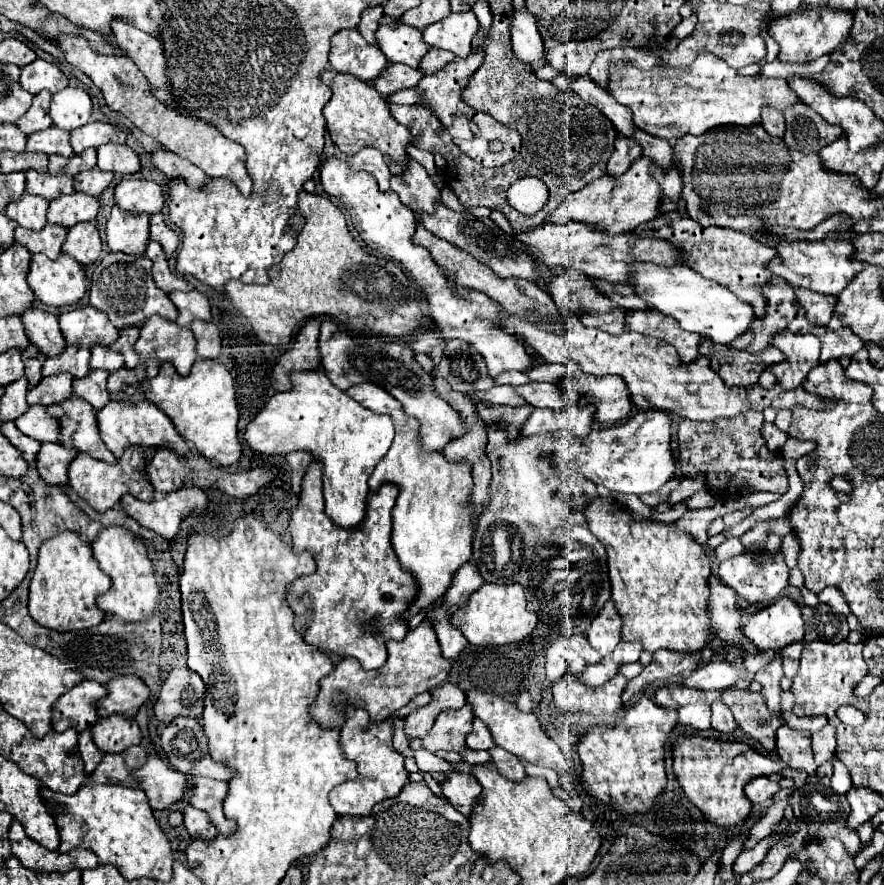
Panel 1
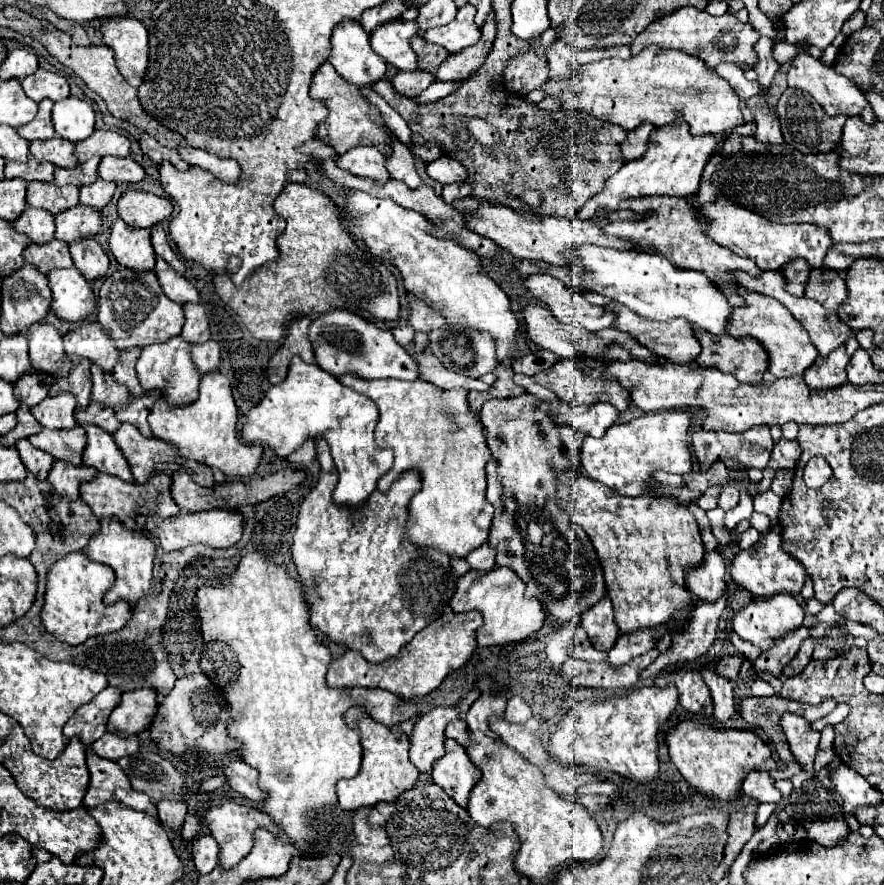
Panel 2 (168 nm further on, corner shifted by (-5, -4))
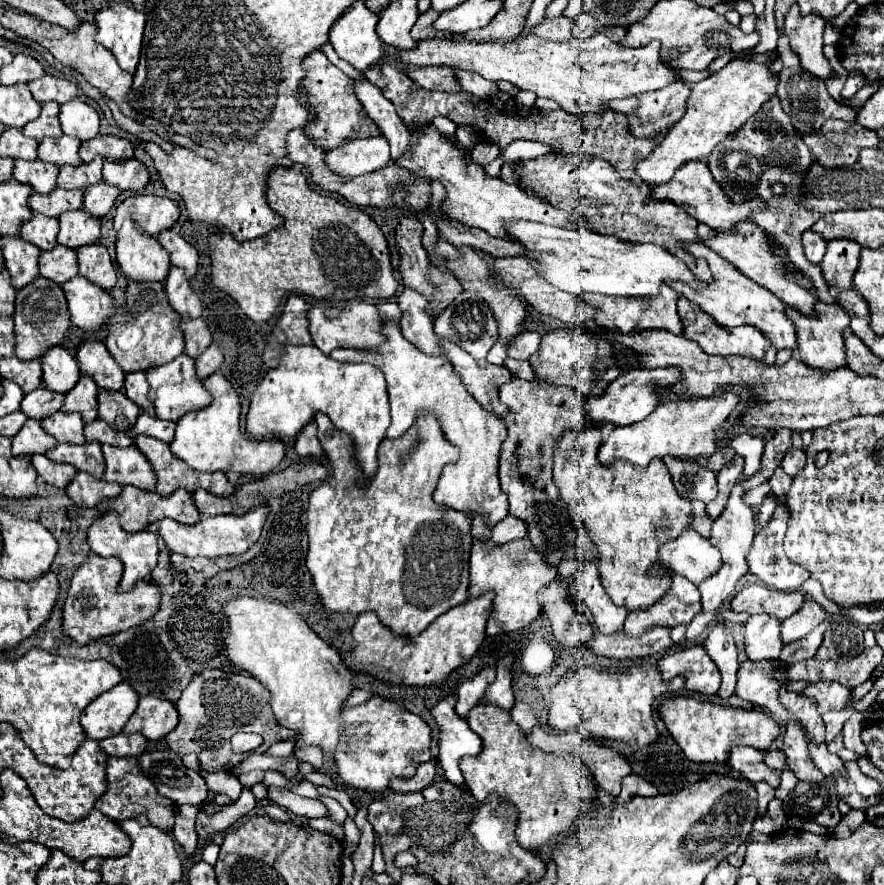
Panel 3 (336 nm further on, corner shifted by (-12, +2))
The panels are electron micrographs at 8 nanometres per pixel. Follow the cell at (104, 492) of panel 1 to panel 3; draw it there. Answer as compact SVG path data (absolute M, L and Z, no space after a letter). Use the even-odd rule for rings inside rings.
M123 485L121 495L111 497L111 499L101 499L99 505L97 505L97 511L101 511L101 513L107 513L111 509L115 509L121 515L121 527L129 533L141 531L151 521L157 521L157 519L163 519L163 517L173 517L175 521L187 523L187 525L193 525L193 523L199 521L199 511L193 503L193 497L185 489L177 489L171 495L159 495L155 491L143 491L143 489L137 489L133 485Z

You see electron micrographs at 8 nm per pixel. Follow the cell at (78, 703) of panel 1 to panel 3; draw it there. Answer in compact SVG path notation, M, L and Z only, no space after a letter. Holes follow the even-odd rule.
M123 681L113 689L101 693L81 713L81 727L89 739L101 741L125 727L125 719L133 715L139 695Z

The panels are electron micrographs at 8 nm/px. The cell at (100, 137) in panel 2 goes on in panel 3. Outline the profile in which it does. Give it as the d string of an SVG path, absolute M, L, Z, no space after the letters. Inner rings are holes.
M97 135L97 137L81 143L79 155L85 163L89 163L95 155L129 159L129 157L133 157L133 145L131 145L131 141L117 137L117 135Z

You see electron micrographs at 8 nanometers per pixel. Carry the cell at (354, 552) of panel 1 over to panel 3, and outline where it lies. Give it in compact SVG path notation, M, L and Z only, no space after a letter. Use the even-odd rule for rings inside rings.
M325 413L315 415L319 441L329 455L333 475L323 481L311 495L307 507L307 569L311 571L317 595L327 611L359 615L375 611L379 621L399 637L417 637L439 615L461 605L467 599L469 585L469 549L471 549L471 515L461 515L449 507L437 507L431 499L437 479L445 463L457 459L457 447L449 445L441 435L437 419L421 413L417 423L399 439L381 443L381 467L371 481L363 483L363 475L355 463L349 435L335 429ZM419 441L409 459L403 459L403 449Z

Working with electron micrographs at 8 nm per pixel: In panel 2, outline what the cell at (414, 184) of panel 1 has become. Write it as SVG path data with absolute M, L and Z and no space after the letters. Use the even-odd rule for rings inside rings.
M394 139L394 145L390 145L390 147L392 147L392 155L386 157L386 167L388 167L390 177L404 181L410 189L420 187L422 179L416 173L414 157L412 157L410 149L398 139Z

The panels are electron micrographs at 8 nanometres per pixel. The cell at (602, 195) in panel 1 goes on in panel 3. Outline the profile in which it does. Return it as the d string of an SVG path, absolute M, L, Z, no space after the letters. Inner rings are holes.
M775 51L771 55L751 55L749 59L735 59L729 61L723 69L715 71L711 77L707 77L705 81L699 81L695 85L691 85L691 95L687 99L687 109L685 115L667 131L667 135L663 139L659 139L659 143L655 145L655 149L637 163L635 173L649 185L663 185L669 183L673 179L673 173L683 167L689 161L707 161L709 155L713 153L713 149L725 141L727 137L735 137L735 133L747 123L749 117L753 117L761 105L777 91L777 79L775 75L769 71L767 61L775 55Z

